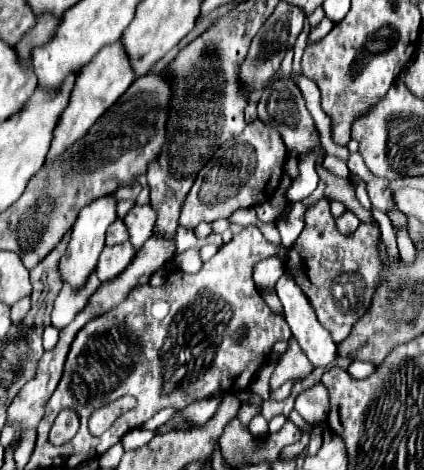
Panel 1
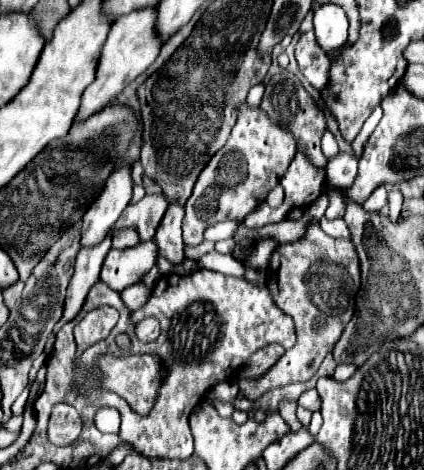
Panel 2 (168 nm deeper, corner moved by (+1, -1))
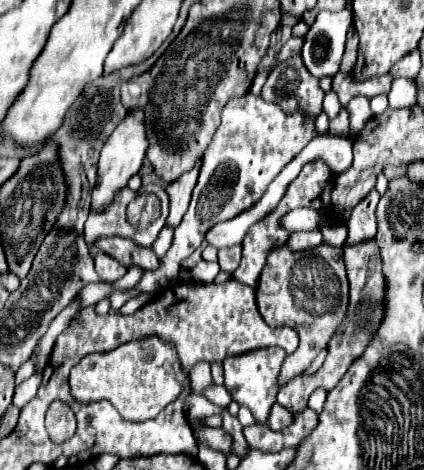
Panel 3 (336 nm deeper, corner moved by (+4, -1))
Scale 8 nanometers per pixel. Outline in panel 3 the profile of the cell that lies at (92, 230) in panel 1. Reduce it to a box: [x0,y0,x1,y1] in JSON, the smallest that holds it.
[90,110,148,212]

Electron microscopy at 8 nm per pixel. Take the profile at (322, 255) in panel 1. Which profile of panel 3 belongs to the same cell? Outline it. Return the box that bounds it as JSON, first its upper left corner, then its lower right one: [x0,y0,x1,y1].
[256,244,348,386]

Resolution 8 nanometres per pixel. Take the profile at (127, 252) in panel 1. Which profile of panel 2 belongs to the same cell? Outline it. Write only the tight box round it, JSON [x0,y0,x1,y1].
[101,242,157,292]

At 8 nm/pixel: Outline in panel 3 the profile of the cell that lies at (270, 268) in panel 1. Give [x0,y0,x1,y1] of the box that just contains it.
[190,260,218,282]

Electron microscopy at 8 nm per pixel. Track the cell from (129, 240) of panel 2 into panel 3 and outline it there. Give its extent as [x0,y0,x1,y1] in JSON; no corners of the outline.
[96,236,160,270]

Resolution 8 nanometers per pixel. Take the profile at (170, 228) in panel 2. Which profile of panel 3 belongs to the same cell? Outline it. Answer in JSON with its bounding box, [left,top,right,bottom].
[166,164,200,228]

